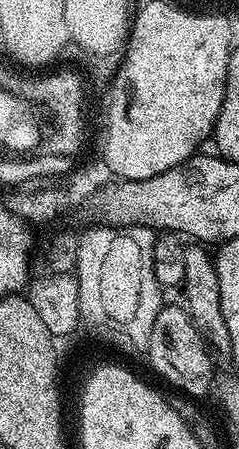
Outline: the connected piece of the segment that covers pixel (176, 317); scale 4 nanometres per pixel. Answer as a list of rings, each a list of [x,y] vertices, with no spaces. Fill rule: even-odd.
[[[165,305],[159,310],[157,321],[153,321],[153,333],[149,333],[145,354],[151,362],[152,369],[165,382],[172,383],[179,390],[176,392],[187,397],[207,395],[210,391],[212,394],[213,384],[216,382],[215,371],[211,368],[212,352],[182,306]],[[211,382],[213,382],[212,387]]]

